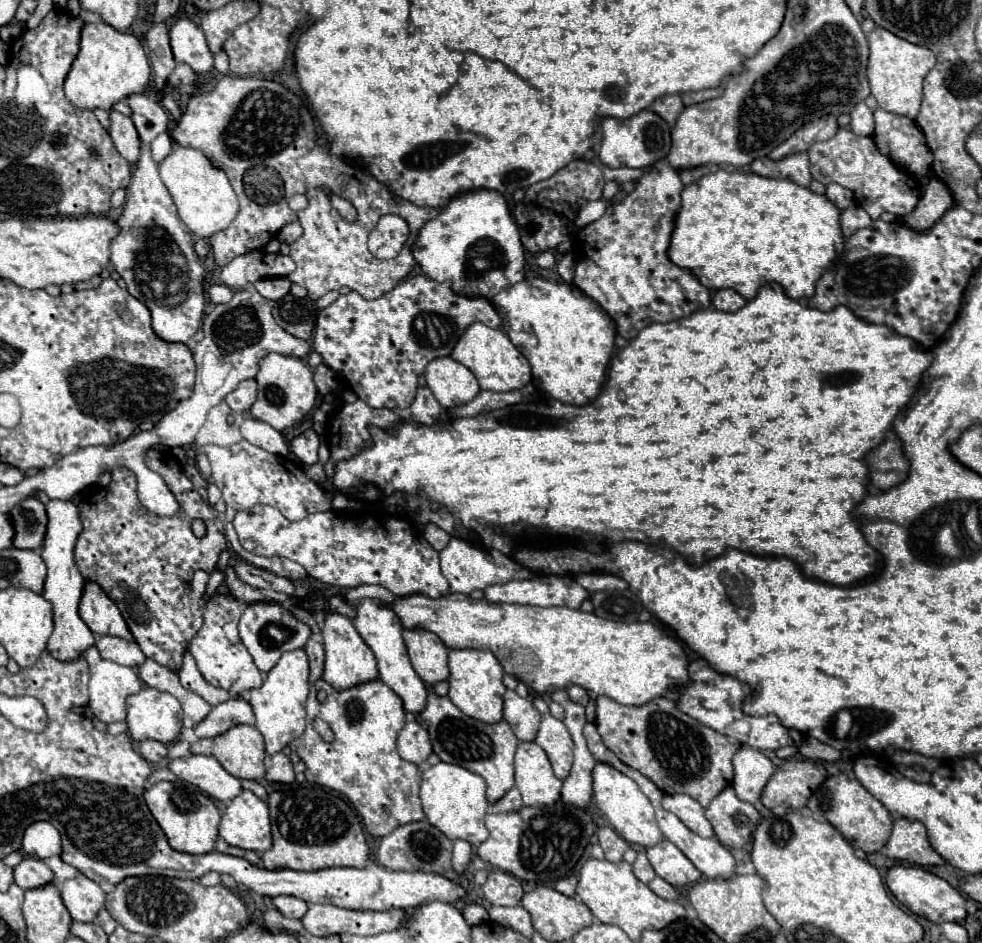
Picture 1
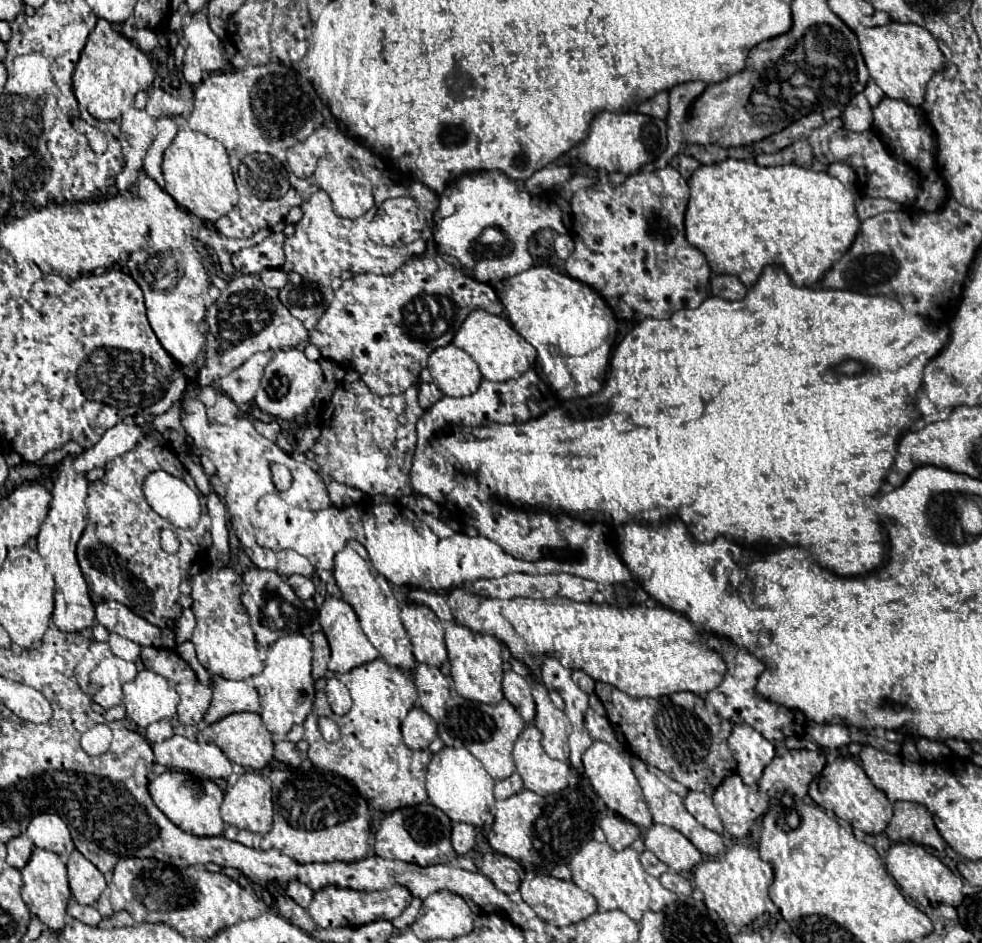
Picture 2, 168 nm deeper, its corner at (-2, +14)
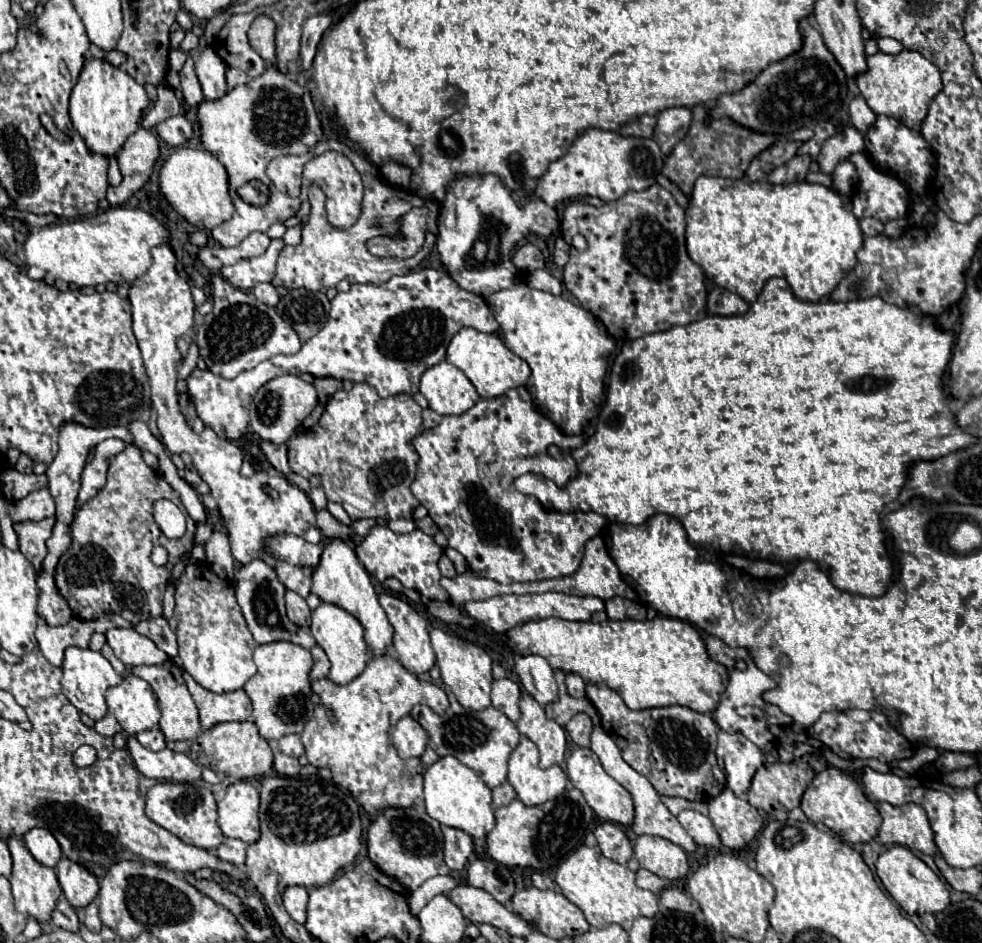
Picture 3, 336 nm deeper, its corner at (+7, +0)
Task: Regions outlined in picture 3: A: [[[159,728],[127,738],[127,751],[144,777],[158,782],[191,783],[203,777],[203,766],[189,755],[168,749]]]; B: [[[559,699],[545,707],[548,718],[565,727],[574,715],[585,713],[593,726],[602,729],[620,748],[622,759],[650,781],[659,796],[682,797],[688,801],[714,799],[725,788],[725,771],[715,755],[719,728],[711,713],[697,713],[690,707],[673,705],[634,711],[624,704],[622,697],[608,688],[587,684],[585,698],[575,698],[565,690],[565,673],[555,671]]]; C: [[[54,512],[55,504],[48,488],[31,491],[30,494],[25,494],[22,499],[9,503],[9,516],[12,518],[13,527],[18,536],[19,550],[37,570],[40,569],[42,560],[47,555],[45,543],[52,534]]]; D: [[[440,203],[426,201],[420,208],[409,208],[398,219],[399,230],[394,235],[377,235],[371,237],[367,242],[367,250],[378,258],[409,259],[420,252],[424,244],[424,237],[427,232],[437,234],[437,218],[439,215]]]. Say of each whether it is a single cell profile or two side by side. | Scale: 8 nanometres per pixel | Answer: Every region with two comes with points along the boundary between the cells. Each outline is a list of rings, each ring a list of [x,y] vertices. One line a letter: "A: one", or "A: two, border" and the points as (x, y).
A: two, border (135, 735), (136, 740), (149, 750), (154, 751), (166, 748)
B: two, border (584, 698), (595, 709), (601, 725)
C: two, border (52, 518), (43, 518), (39, 521), (22, 521), (14, 524)
D: one

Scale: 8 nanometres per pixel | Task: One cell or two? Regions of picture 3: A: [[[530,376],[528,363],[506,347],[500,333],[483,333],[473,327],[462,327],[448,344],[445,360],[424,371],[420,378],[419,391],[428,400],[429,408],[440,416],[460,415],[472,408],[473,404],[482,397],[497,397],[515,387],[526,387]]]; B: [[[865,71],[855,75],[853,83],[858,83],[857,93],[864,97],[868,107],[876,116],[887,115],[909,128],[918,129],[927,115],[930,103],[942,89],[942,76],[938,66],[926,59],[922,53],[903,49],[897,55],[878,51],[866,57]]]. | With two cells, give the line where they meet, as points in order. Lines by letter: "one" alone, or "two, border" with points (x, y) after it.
A: two, border (445, 360), (453, 364), (469, 380), (480, 397)
B: one

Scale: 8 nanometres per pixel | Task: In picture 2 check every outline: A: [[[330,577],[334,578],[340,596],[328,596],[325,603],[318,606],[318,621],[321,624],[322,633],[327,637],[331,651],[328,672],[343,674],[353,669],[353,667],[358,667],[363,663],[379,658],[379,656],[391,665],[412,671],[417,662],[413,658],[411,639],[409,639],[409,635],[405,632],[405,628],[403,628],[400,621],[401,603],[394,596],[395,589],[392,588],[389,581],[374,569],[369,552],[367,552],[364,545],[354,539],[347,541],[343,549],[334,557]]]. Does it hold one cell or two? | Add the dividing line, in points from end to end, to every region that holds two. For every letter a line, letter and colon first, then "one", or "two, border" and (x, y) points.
A: two, border (339, 597), (352, 608), (364, 636), (380, 655)

